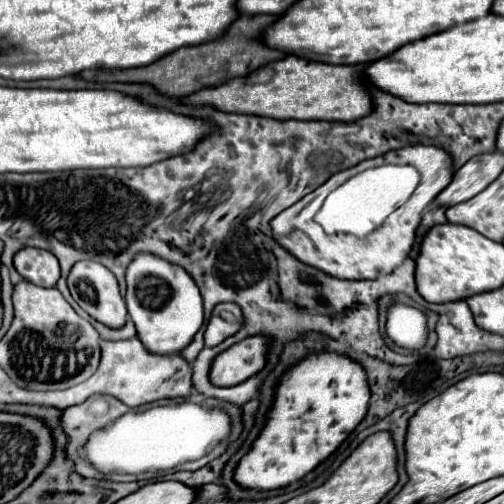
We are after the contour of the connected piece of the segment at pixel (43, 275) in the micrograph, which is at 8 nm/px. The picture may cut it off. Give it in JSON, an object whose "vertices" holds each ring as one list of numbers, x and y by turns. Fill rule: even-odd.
{"vertices":[[25,247,13,257,13,265,23,279,39,287,55,287,61,277,57,257,45,249]]}

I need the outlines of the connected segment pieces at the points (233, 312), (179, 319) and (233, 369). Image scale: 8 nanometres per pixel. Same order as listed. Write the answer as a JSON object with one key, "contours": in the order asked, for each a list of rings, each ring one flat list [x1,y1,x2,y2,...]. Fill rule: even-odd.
{"contours":[[[221,303,213,309,205,331,205,347,215,347,237,333,243,325,243,313,235,303]],[[137,255,133,263,127,267,125,303,127,303,127,313,135,323,137,337,141,339,147,351,153,351,153,355,179,355,193,341,195,333,203,325,203,303,193,279,185,271,181,271,179,265,171,265,163,259,157,259,155,255]],[[262,335,243,339,219,353,211,365,209,379,213,385,237,385,253,377,267,363,269,343]]]}

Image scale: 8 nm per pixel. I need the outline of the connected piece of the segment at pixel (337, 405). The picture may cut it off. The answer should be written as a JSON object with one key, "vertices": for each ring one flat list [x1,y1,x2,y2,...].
{"vertices":[[335,353,309,355,281,379,269,421,253,443,253,449,239,461,235,481,247,489,269,491,305,477,359,425,367,413,369,397,361,365]]}

